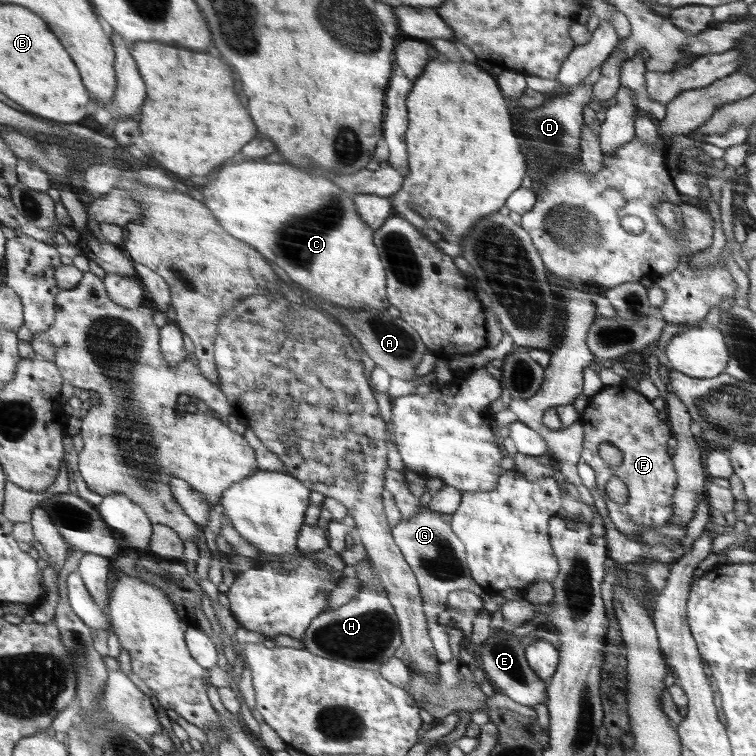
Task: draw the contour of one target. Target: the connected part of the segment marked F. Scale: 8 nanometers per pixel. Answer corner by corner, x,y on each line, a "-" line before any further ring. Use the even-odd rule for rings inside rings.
621,382
618,386
604,386
591,396
590,404
577,418
584,428
581,458
595,469
597,488
604,499
609,517
615,527
625,535
632,537
633,523
636,521
646,528
664,526
673,516
672,503
675,488
678,486
678,473
675,471
673,458
666,452
666,444
672,438
670,428
658,418
656,408
636,389
-
605,442
622,451
622,462
611,465
602,460
599,446
-
612,477
620,479
628,488
628,502
616,504
604,494
604,485

